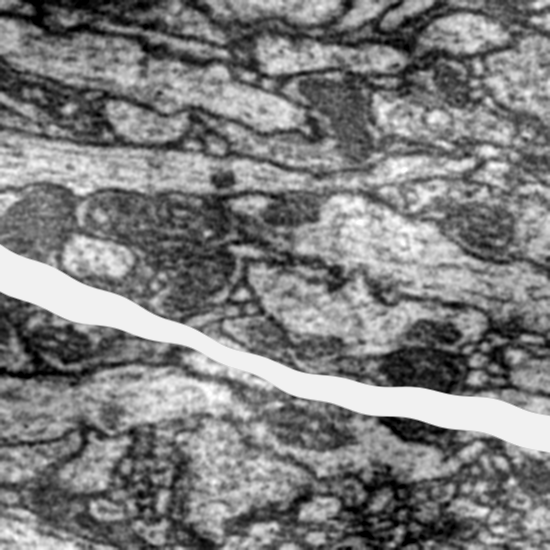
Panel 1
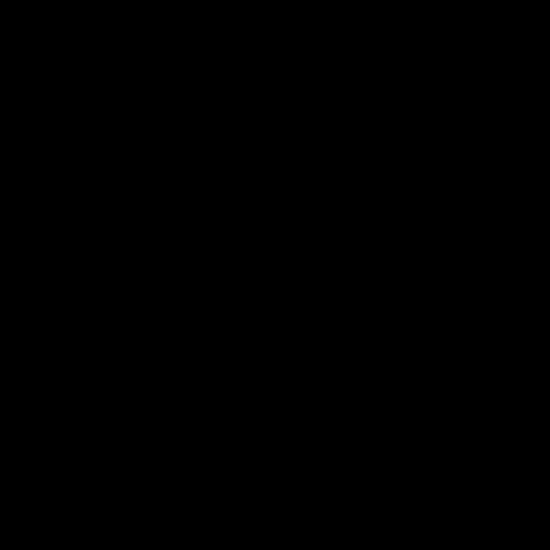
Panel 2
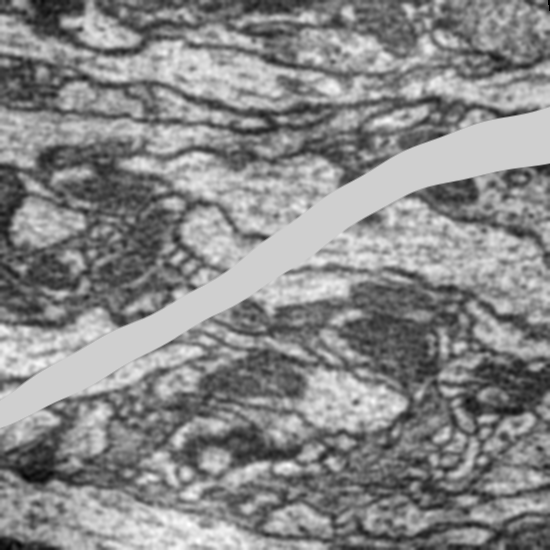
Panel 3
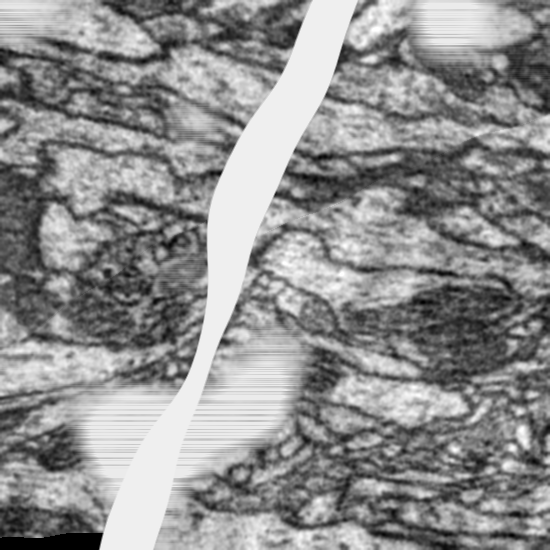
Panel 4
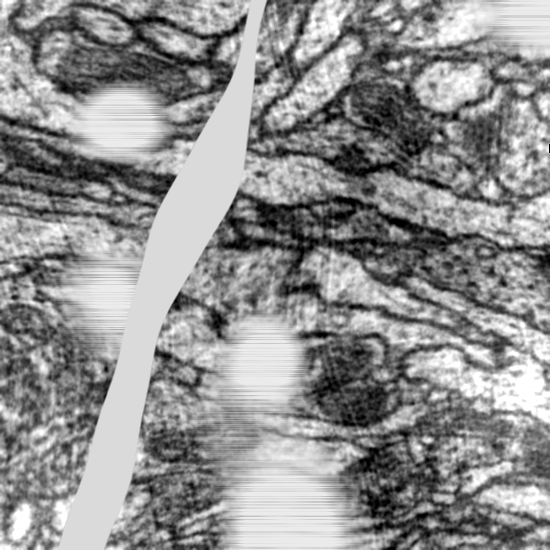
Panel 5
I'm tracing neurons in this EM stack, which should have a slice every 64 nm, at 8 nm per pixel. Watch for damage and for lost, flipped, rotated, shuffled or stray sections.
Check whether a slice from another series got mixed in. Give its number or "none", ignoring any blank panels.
none

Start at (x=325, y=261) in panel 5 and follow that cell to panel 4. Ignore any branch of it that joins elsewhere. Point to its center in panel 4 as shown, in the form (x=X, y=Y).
(x=465, y=223)

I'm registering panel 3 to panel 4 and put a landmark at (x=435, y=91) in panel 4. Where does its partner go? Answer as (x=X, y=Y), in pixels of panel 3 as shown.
(x=371, y=50)

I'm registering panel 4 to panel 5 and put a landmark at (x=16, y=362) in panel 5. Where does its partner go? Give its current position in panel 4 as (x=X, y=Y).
(x=117, y=313)

